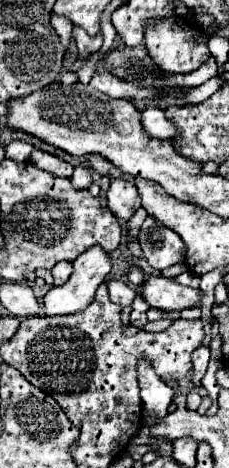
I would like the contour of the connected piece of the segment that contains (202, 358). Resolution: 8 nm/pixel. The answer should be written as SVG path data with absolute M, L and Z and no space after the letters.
M198 347L192 353L192 377L190 379L192 379L194 387L200 387L202 385L202 377L206 373L208 361L210 361L210 349L208 347Z

